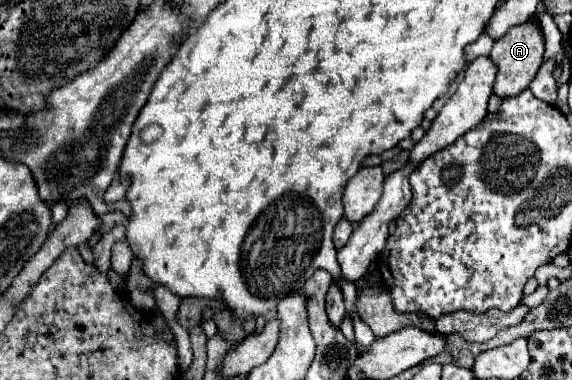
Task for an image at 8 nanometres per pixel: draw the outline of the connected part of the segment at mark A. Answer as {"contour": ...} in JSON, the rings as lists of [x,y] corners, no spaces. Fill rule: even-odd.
{"contour":[[[526,21],[522,25],[508,29],[508,33],[504,37],[494,41],[490,59],[498,65],[498,75],[494,81],[494,93],[502,99],[522,93],[530,85],[530,81],[534,79],[536,71],[540,69],[540,65],[544,61],[544,35],[542,35],[540,27],[532,21]]]}

